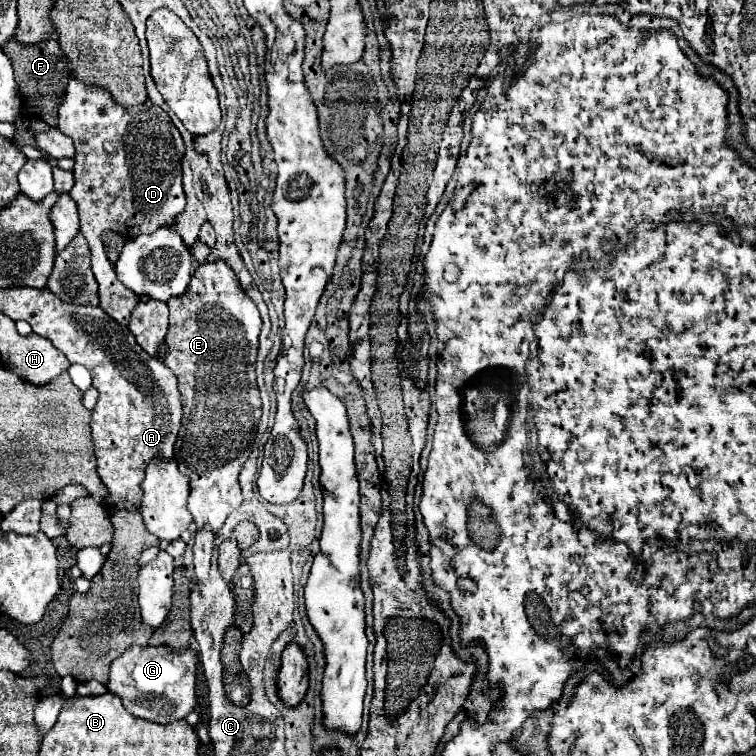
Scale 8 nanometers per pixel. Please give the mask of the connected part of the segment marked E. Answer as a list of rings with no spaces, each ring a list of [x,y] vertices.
[[[215,260],[215,262],[205,262],[199,264],[193,272],[193,280],[189,282],[189,288],[181,294],[181,296],[173,296],[167,302],[171,316],[169,316],[169,332],[165,336],[165,344],[169,346],[169,354],[163,358],[165,366],[173,370],[173,374],[177,376],[179,382],[179,392],[181,392],[181,402],[183,402],[183,420],[181,420],[181,430],[179,430],[179,438],[177,438],[177,448],[175,448],[175,460],[179,462],[181,474],[189,476],[189,500],[187,500],[187,508],[193,516],[193,522],[197,524],[197,528],[203,528],[205,524],[213,526],[213,532],[217,532],[225,518],[231,514],[231,510],[239,508],[243,504],[243,496],[241,496],[241,486],[239,486],[239,472],[245,464],[245,460],[251,454],[251,446],[255,440],[255,428],[257,422],[261,420],[261,398],[259,398],[259,388],[255,382],[255,358],[257,358],[257,348],[259,348],[259,332],[261,332],[261,318],[259,318],[259,310],[253,304],[253,300],[245,294],[245,290],[239,286],[237,276],[233,274],[233,270],[227,266],[225,260]]]

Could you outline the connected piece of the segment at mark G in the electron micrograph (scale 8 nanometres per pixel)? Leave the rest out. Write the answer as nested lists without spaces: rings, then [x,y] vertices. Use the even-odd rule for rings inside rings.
[[[133,646],[113,660],[107,690],[121,698],[129,714],[157,724],[171,724],[185,718],[197,704],[195,676],[197,654],[191,648],[173,652],[167,646]]]

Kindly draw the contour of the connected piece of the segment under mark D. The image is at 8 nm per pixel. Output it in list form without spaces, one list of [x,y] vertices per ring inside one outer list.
[[[71,78],[67,84],[67,94],[59,106],[59,130],[67,134],[75,144],[75,186],[71,188],[71,198],[79,208],[81,234],[87,238],[91,251],[91,268],[99,284],[99,308],[103,308],[113,320],[127,326],[133,308],[139,302],[139,296],[125,288],[115,272],[109,266],[109,259],[101,242],[101,232],[111,230],[131,240],[139,234],[153,234],[161,226],[171,226],[179,214],[185,210],[185,194],[181,186],[181,158],[185,152],[183,140],[169,114],[155,106],[155,110],[145,110],[143,106],[123,108],[113,104],[113,98],[103,88],[83,84],[77,78]]]

